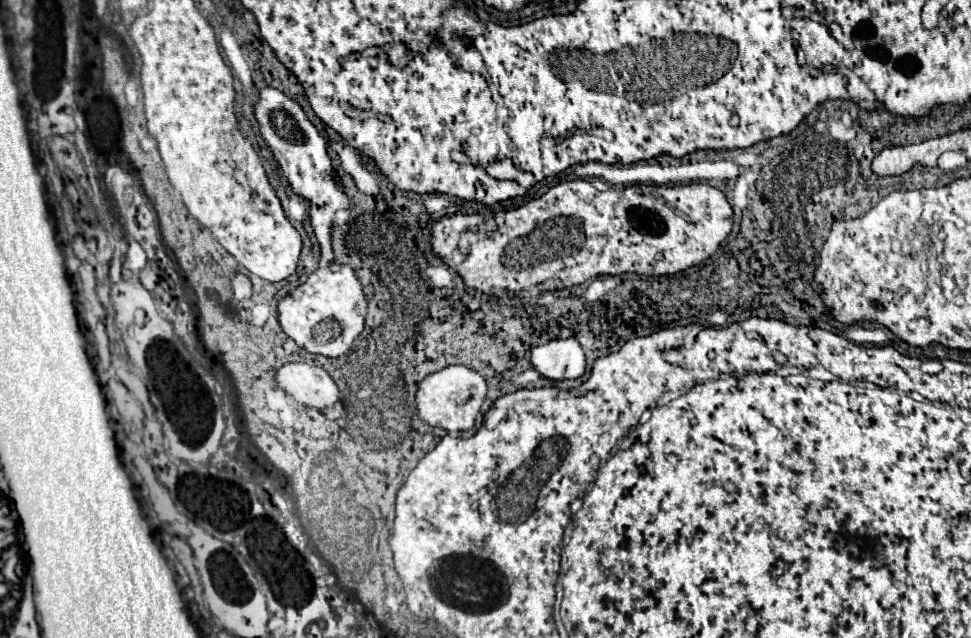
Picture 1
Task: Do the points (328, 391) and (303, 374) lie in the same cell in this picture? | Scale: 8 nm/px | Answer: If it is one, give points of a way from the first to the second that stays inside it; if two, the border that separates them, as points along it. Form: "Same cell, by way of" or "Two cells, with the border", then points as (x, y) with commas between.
Same cell, by way of (316, 385)

